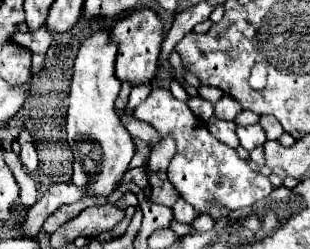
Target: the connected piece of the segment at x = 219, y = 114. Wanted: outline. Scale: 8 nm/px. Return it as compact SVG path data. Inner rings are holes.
M228 94L214 104L214 115L221 120L233 121L241 111L241 104Z

